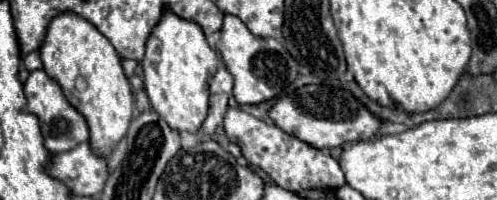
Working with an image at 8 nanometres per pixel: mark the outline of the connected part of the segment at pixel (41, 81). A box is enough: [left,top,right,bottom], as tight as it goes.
[23,70,89,154]

